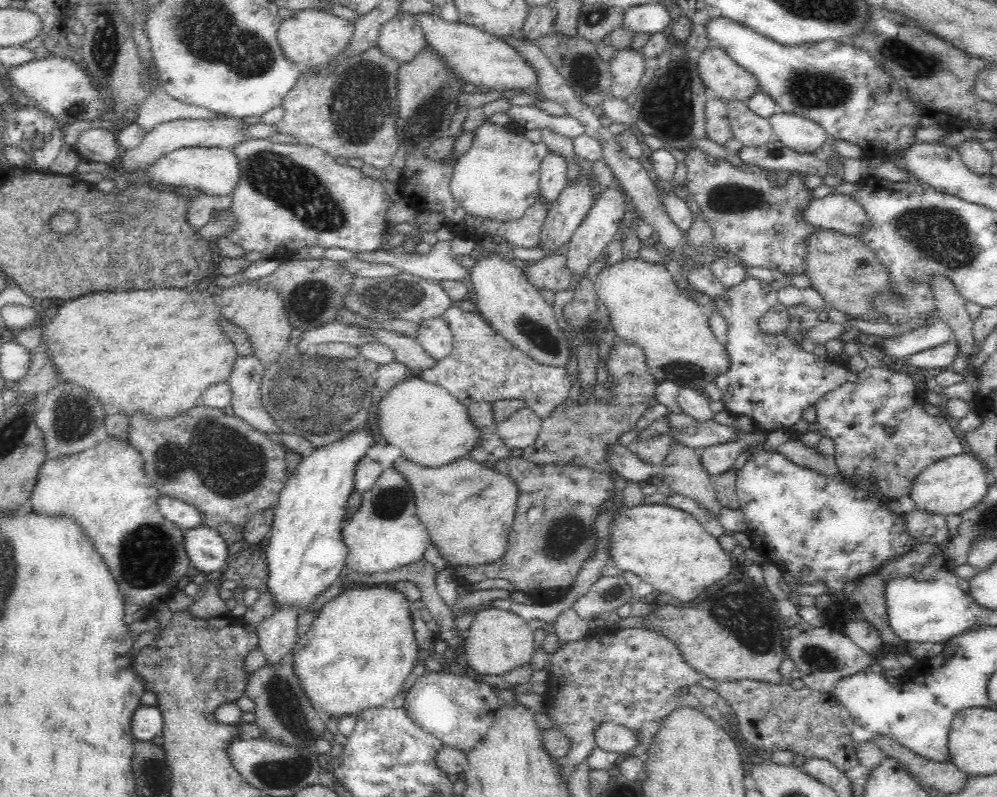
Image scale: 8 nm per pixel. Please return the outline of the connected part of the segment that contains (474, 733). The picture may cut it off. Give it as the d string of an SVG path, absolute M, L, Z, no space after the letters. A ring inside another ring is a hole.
M443 670L426 671L417 678L414 686L405 696L403 708L416 726L434 735L442 745L466 752L474 748L492 726L499 706L495 688L496 686L489 683L475 681L468 675L460 677Z

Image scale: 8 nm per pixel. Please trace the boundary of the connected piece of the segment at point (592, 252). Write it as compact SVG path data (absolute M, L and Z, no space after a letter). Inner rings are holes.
M615 184L606 189L601 194L601 197L593 202L588 214L586 214L586 218L584 218L578 230L568 242L568 247L562 252L565 267L571 278L579 278L580 280L587 276L594 260L605 253L606 247L613 239L614 233L619 230L620 218L626 211L622 202L622 195L618 191L622 190L622 188L618 188L617 185Z

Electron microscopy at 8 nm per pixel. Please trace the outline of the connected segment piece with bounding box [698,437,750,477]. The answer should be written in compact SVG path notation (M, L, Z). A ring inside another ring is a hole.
M738 437L722 444L699 449L699 459L706 474L716 477L717 474L722 474L726 469L732 467L740 451L748 448L748 444L750 442L746 438Z

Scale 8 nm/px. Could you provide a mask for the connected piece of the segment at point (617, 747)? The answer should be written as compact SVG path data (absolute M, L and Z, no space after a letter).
M599 722L593 730L595 746L621 756L630 754L636 746L635 733L615 722Z

